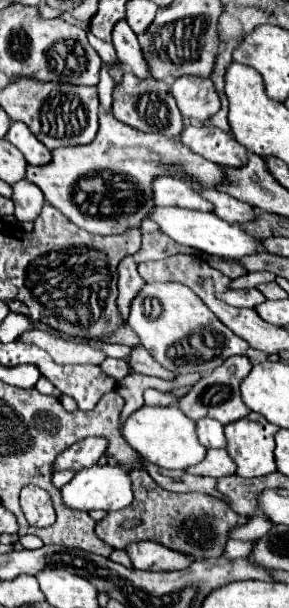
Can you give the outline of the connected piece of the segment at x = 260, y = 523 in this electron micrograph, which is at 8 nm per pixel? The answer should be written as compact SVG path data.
M252 516L252 518L248 518L246 524L234 528L234 530L230 532L230 538L232 538L232 540L252 542L252 540L262 538L270 528L272 528L272 524L270 524L270 520L268 520L266 516Z

